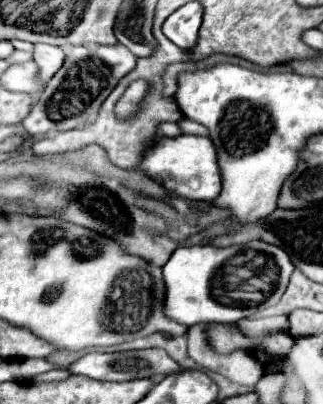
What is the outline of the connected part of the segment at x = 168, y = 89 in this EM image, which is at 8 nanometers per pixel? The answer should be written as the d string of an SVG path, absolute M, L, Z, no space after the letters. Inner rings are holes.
M183 61L183 63L169 63L165 67L165 73L163 73L163 93L164 97L173 97L175 95L175 89L177 89L177 73L183 71L183 69L195 69L191 65L191 61Z

